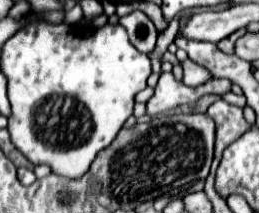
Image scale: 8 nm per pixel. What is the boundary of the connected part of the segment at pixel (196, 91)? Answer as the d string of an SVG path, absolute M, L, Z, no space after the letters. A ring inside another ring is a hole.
M163 73L155 87L155 95L147 103L147 115L157 115L163 111L175 109L179 105L185 105L185 103L195 103L197 99L201 99L203 95L209 95L209 93L223 95L229 91L229 87L231 87L231 81L227 81L227 79L211 79L203 85L187 87L185 83L175 81L175 77L171 73Z

